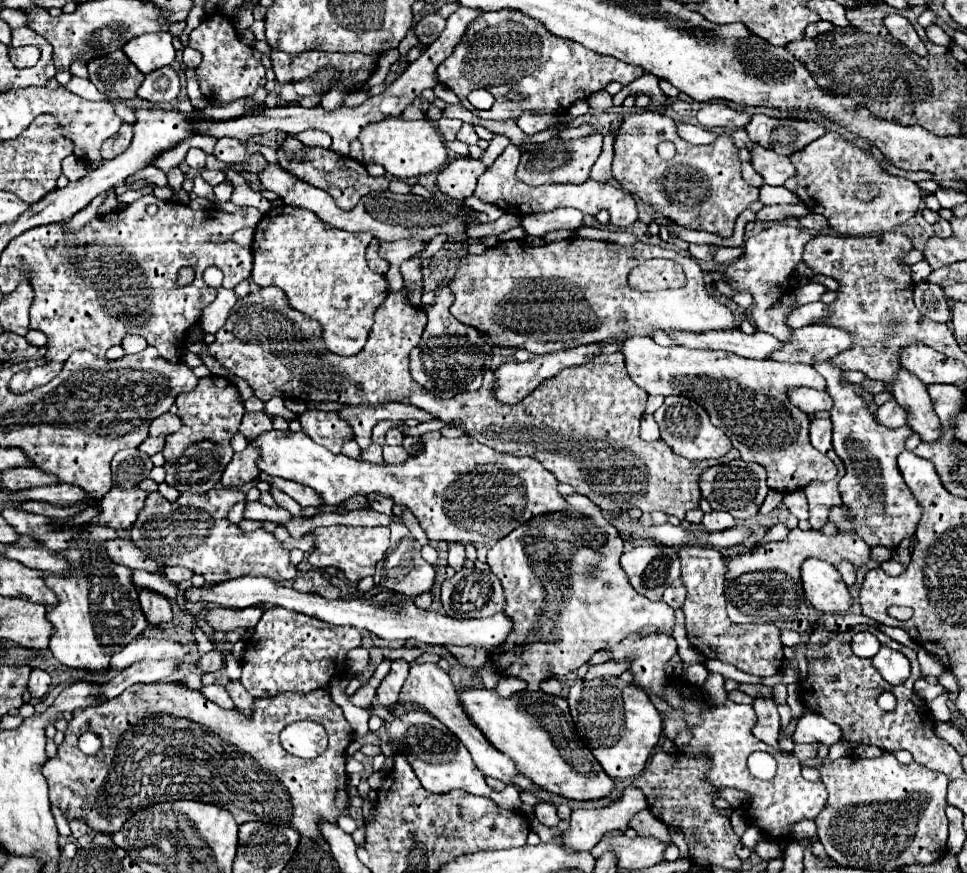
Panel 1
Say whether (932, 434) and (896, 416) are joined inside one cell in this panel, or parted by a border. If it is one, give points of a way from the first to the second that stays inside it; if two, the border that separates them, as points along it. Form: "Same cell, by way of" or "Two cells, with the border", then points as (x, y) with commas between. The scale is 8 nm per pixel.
Two cells, with the border (894, 398), (897, 401), (897, 404), (900, 404), (901, 408), (904, 408), (905, 412), (907, 412), (906, 425)

